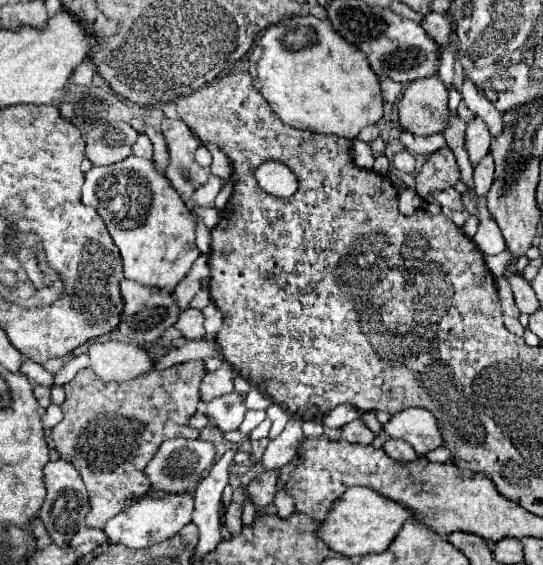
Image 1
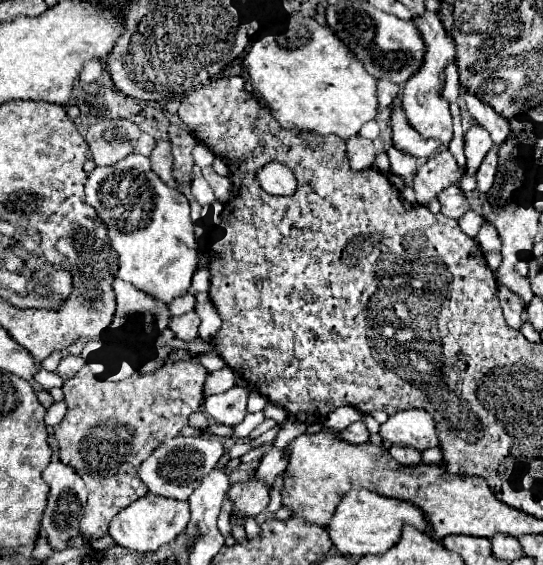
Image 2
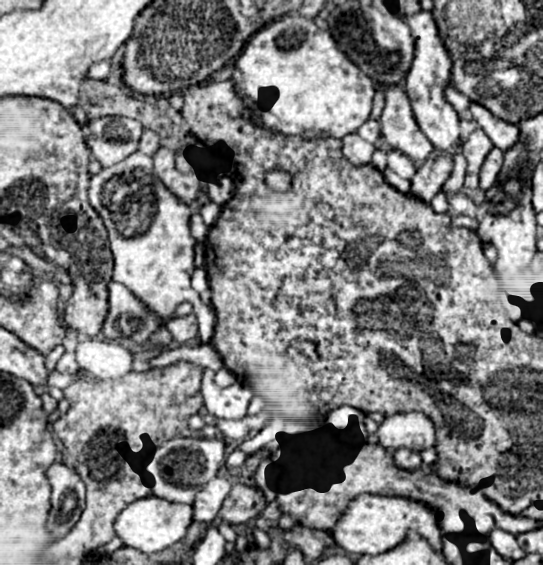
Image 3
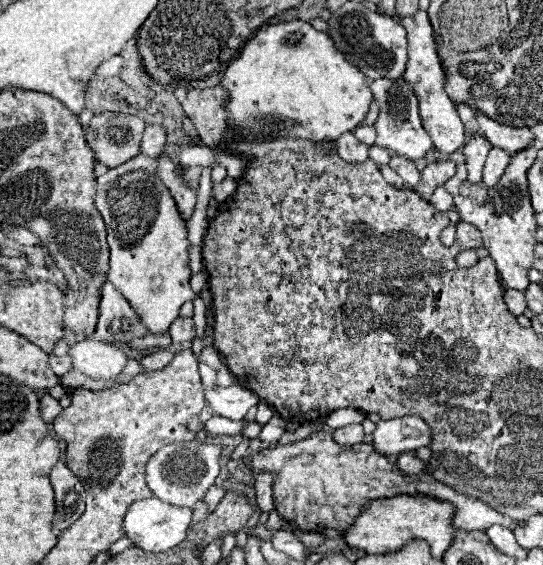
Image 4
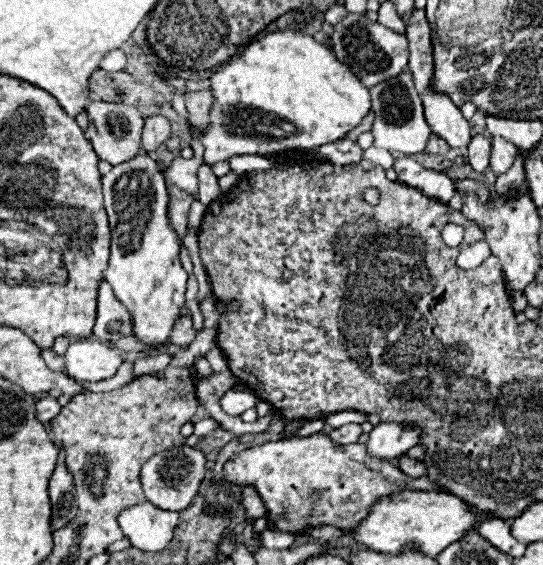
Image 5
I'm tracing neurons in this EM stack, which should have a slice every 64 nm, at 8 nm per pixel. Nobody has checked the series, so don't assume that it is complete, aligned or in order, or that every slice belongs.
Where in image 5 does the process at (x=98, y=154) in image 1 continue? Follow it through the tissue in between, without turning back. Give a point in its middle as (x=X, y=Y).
(x=116, y=128)

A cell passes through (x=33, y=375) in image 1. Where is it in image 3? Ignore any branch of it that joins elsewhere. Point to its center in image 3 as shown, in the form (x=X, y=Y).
(x=62, y=381)

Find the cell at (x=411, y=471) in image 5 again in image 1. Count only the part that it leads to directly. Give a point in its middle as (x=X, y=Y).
(x=399, y=450)

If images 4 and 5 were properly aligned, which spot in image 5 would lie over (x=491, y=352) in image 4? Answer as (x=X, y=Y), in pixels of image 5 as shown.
(x=488, y=356)

